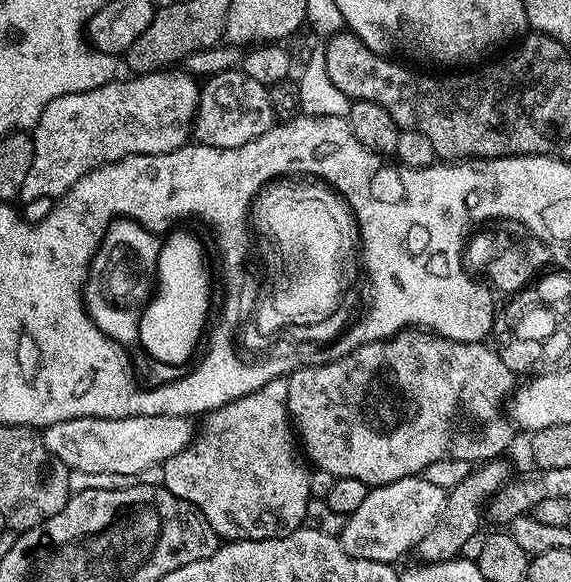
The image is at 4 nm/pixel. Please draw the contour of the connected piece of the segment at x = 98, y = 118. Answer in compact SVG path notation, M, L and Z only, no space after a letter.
M170 68L158 73L132 75L127 78L129 81L117 79L102 87L94 87L94 91L62 95L46 103L38 123L30 133L34 143L34 163L30 163L30 175L26 175L26 183L22 183L19 200L40 201L43 197L58 199L74 183L78 183L82 175L98 167L134 155L173 153L175 149L189 144L194 133L194 118L202 101L202 89L196 86L197 78L191 72L176 72L180 71Z

